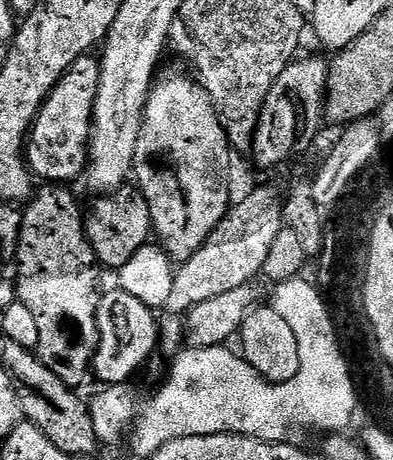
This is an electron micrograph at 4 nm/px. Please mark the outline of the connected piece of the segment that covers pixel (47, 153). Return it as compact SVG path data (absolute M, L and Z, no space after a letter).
M91 55L79 57L71 70L60 79L55 89L39 108L39 114L25 138L25 160L32 178L43 183L71 183L84 176L89 156L91 112L99 86L99 61Z

